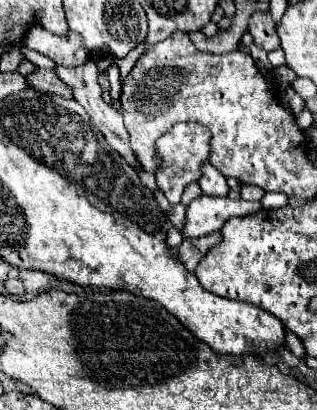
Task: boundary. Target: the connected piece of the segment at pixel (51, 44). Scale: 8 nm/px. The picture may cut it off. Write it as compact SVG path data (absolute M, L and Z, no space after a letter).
M33 29L33 33L25 37L23 45L47 55L61 67L75 67L85 63L85 45L73 31L69 31L65 37L53 37L51 33L45 33L45 29Z

